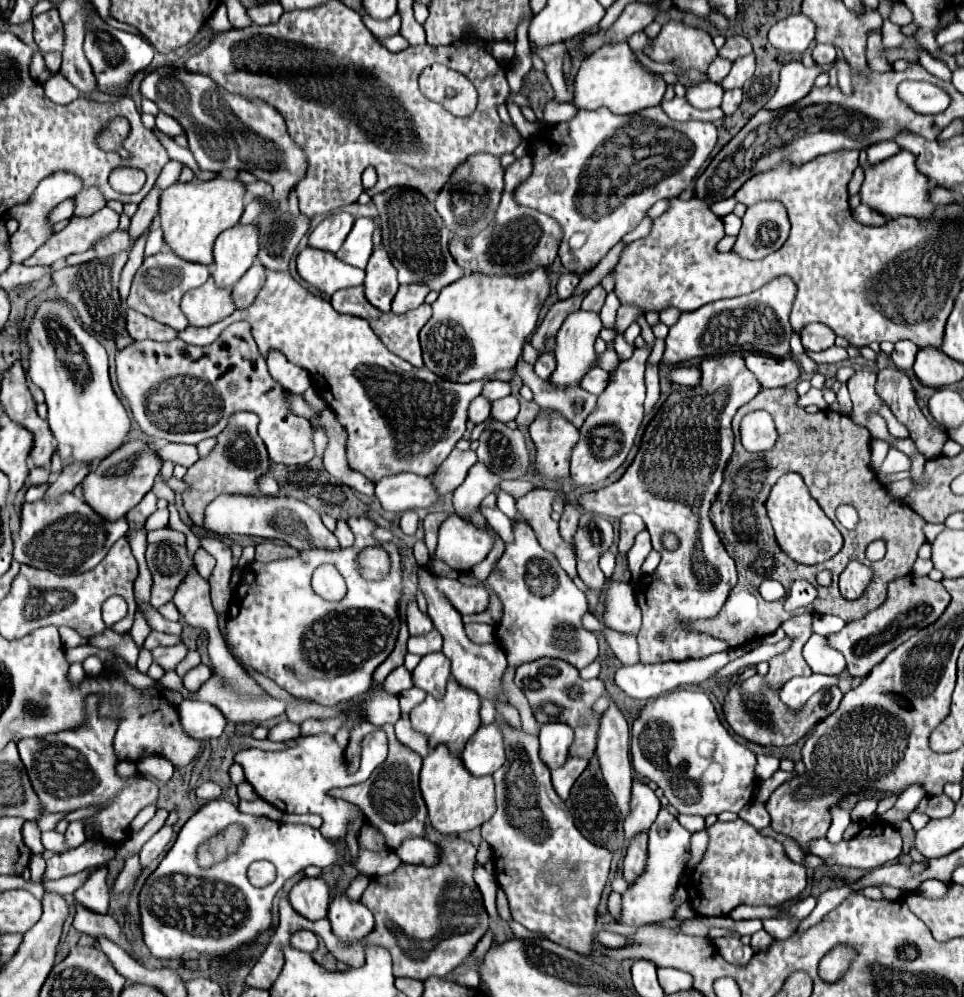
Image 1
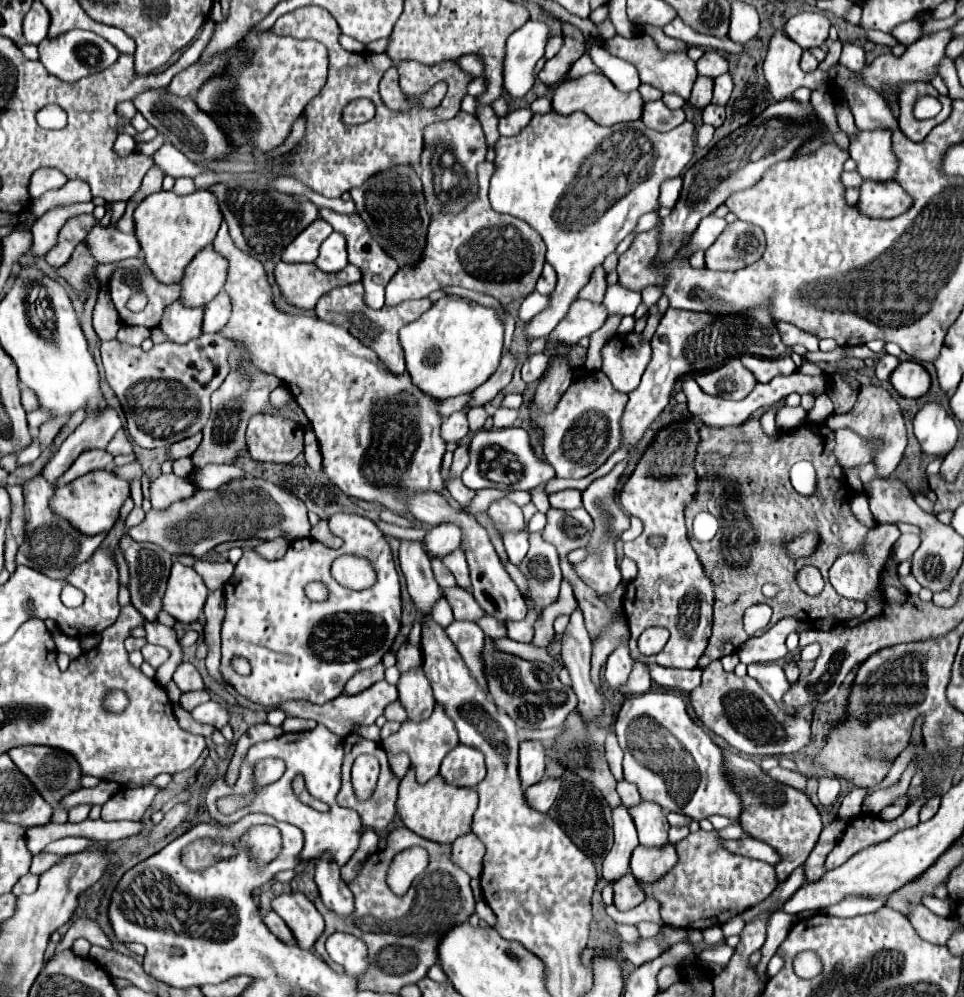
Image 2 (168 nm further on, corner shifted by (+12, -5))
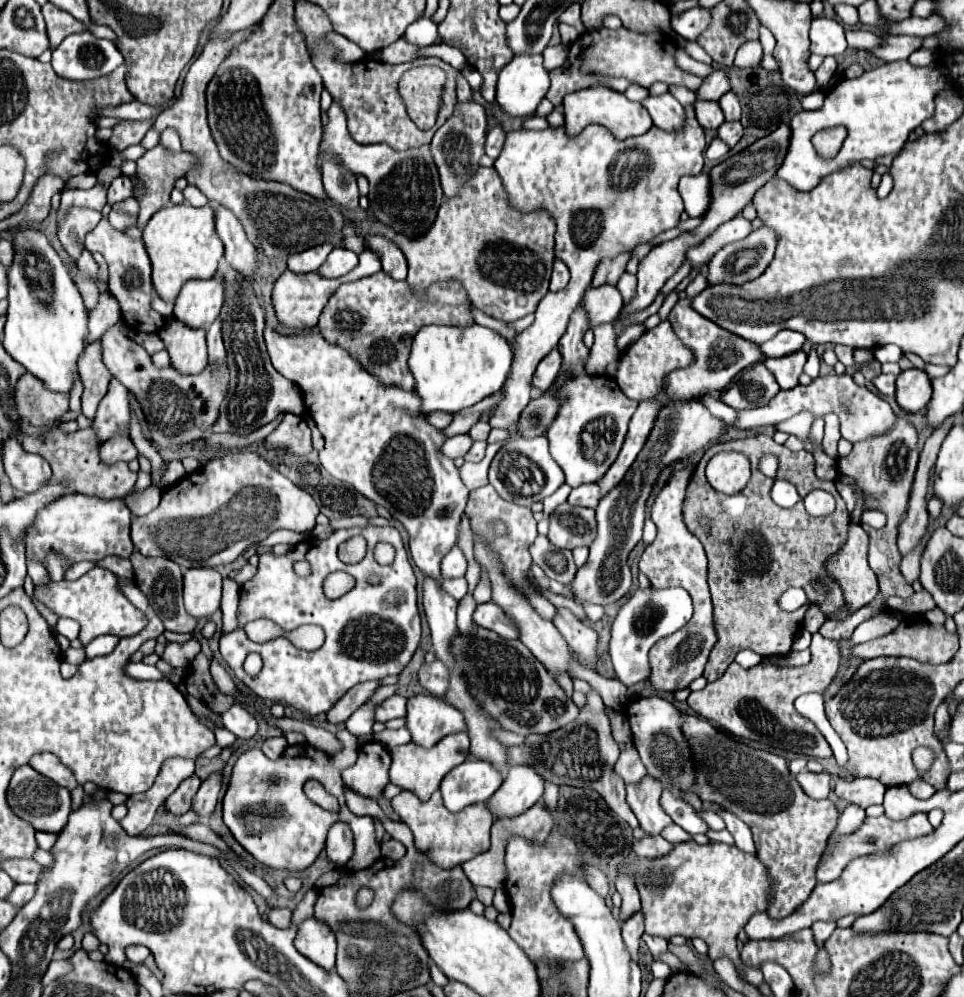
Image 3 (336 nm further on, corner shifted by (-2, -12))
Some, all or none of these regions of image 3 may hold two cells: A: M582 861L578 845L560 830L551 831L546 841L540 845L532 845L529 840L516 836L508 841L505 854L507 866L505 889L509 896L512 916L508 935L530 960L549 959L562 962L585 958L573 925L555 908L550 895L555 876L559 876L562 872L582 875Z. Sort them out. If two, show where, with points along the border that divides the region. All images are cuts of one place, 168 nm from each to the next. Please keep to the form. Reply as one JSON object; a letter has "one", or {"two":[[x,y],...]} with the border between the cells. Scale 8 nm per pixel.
{"A":"one"}

